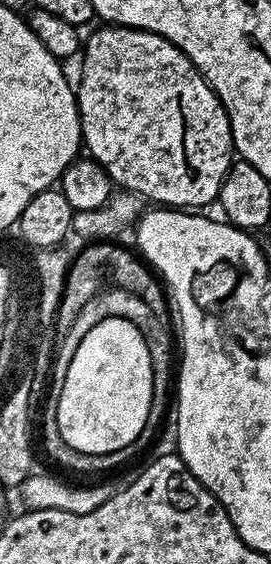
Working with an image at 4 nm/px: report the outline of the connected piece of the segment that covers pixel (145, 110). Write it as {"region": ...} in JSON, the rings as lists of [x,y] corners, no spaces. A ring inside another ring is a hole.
{"region":[[[106,24],[101,28],[103,30],[96,31],[87,42],[85,39],[84,49],[80,54],[82,79],[76,82],[78,119],[82,121],[82,141],[85,149],[90,149],[89,157],[102,166],[115,187],[138,195],[139,199],[151,198],[154,201],[151,203],[162,208],[206,208],[202,206],[208,205],[209,202],[213,203],[217,199],[222,182],[226,179],[226,173],[230,170],[232,155],[235,153],[230,121],[226,115],[226,109],[222,107],[222,102],[214,95],[214,89],[207,84],[202,73],[191,64],[190,57],[183,50],[172,45],[168,39],[147,30],[133,30],[127,26]]]}

